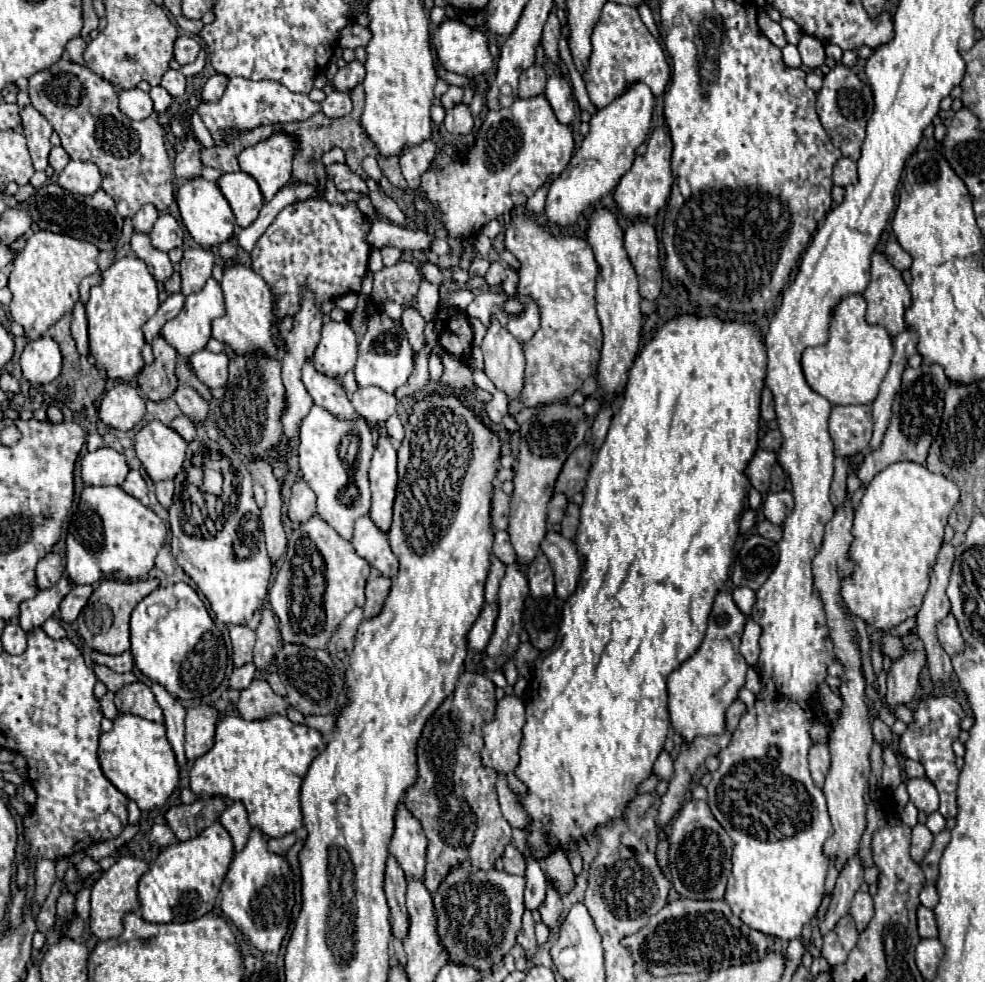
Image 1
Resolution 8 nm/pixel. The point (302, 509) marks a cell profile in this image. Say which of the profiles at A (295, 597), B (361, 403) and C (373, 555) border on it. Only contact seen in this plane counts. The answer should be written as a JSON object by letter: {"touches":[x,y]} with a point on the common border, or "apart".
{"A":{"touches":[306,521]},"B":"apart","C":"apart"}

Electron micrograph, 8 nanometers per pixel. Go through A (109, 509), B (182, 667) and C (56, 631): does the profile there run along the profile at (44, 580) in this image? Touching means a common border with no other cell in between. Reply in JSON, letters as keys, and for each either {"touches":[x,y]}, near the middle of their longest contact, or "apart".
{"A":{"touches":[63,566]},"B":"apart","C":"apart"}

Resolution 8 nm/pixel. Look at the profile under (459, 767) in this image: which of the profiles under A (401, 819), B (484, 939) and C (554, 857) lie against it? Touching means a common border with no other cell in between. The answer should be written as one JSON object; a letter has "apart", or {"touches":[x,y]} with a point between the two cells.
{"A":{"touches":[424,835]},"B":{"touches":[460,866]},"C":"apart"}

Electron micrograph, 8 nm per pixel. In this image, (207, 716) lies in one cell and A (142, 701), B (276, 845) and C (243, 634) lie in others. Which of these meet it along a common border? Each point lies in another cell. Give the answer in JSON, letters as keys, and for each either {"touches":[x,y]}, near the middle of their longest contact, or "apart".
{"A":"apart","B":"apart","C":"apart"}

